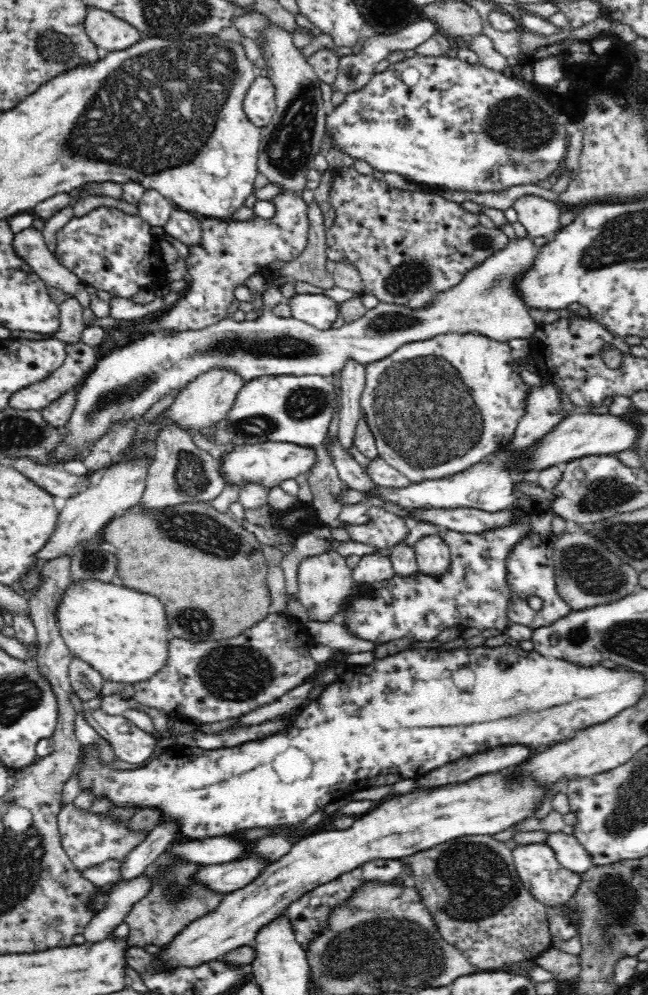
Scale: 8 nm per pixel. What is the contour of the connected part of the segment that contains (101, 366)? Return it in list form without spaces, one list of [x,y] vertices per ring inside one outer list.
[[[530,236],[509,239],[508,244],[498,252],[494,252],[485,261],[469,270],[460,281],[460,284],[445,291],[437,292],[426,308],[411,308],[404,304],[379,303],[372,308],[360,320],[354,320],[352,324],[344,324],[339,329],[318,330],[301,320],[293,317],[278,317],[274,315],[277,304],[284,302],[280,287],[269,287],[263,292],[263,312],[254,320],[234,321],[226,318],[216,324],[202,330],[181,331],[176,336],[161,336],[159,333],[147,333],[143,339],[122,347],[109,355],[104,356],[95,364],[94,370],[86,376],[78,389],[78,404],[74,408],[72,418],[65,425],[68,427],[66,442],[58,444],[56,448],[56,461],[64,466],[76,457],[82,458],[88,454],[88,444],[98,440],[105,434],[106,429],[121,420],[140,418],[146,410],[161,396],[174,389],[184,388],[191,380],[212,367],[230,367],[244,380],[249,381],[259,376],[331,376],[334,370],[343,367],[346,359],[354,357],[362,366],[374,363],[385,356],[392,354],[402,345],[418,340],[430,340],[434,336],[444,334],[470,334],[477,333],[501,343],[508,343],[514,339],[527,339],[530,341],[538,324],[529,317],[529,306],[518,291],[518,280],[534,268],[534,260],[538,258],[540,247],[536,246]]]

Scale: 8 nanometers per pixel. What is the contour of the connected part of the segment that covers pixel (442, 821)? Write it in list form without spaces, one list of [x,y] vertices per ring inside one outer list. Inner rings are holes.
[[[504,773],[504,776],[488,774],[468,784],[394,798],[370,814],[356,818],[349,829],[320,831],[304,836],[292,845],[288,854],[270,864],[256,880],[228,893],[214,912],[191,922],[174,940],[160,947],[153,954],[155,961],[151,968],[166,974],[174,968],[198,968],[202,964],[221,960],[236,948],[252,946],[257,932],[274,917],[286,912],[294,900],[322,884],[336,880],[339,875],[377,858],[405,858],[458,836],[502,832],[514,822],[533,816],[547,791],[536,787],[536,782],[529,778],[509,780],[508,773]]]

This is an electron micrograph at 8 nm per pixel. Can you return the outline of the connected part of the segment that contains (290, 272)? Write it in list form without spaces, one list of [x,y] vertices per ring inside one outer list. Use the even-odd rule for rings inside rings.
[[[315,200],[309,203],[308,218],[310,221],[310,232],[308,232],[308,248],[300,258],[288,264],[276,262],[272,269],[276,274],[291,276],[296,281],[308,282],[316,288],[332,288],[335,286],[333,277],[326,269],[328,262],[326,254],[326,224],[324,210]]]

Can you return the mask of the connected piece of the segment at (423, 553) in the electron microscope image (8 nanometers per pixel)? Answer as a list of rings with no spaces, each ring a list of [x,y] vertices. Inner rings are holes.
[[[424,536],[414,544],[419,572],[428,576],[440,576],[449,570],[451,551],[439,536]]]

